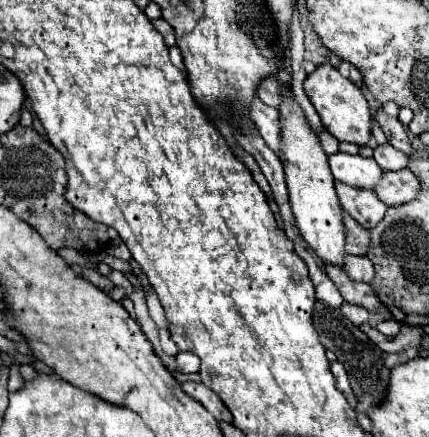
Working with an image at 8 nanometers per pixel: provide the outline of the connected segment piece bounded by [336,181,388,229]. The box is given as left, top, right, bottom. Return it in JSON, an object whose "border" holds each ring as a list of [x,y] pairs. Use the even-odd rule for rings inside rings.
{"border":[[[336,181],[336,193],[342,209],[356,219],[364,229],[374,229],[386,213],[386,205],[370,189],[356,189]]]}

